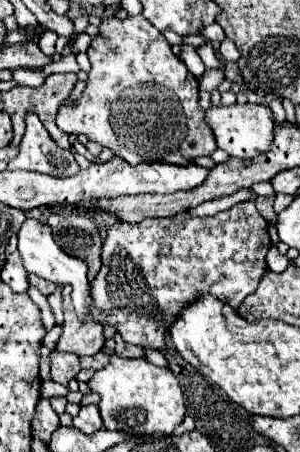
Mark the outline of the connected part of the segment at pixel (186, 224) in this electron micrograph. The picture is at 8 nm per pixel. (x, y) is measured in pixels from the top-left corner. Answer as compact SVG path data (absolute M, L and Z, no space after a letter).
M253 201L239 203L229 211L221 211L211 217L193 217L183 211L163 219L145 219L143 223L115 223L107 229L101 253L103 265L91 283L91 313L99 323L115 327L123 341L139 347L163 349L165 333L169 331L175 315L197 295L217 295L217 299L237 309L241 301L257 289L263 273L267 271L265 255L269 247L267 221L259 215Z

